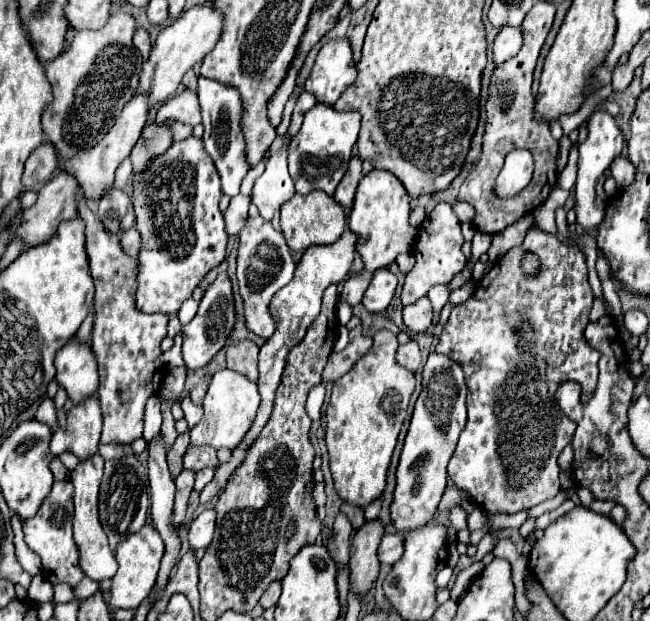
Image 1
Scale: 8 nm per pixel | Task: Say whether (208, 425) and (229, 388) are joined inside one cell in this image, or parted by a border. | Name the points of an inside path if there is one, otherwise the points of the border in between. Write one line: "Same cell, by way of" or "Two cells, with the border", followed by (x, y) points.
Same cell, by way of (215, 408)

